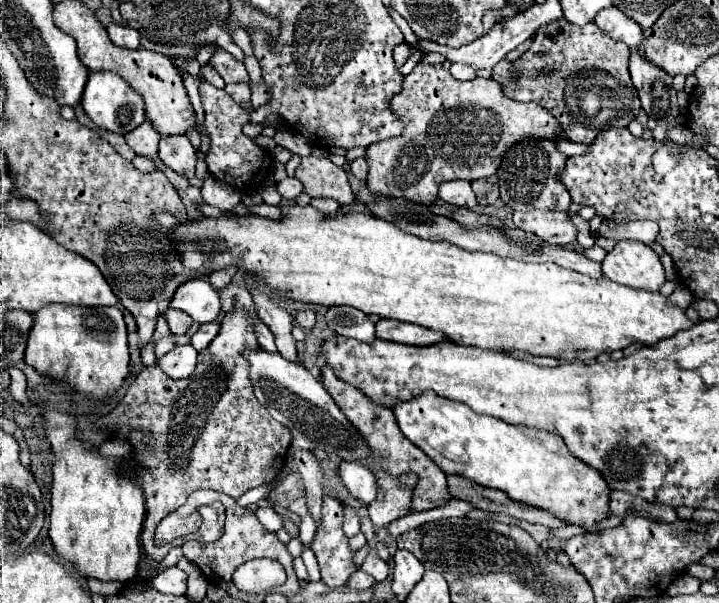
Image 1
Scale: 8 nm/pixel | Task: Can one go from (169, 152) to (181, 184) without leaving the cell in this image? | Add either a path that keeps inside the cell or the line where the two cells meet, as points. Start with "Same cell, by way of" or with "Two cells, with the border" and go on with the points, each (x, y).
Two cells, with the border (158, 156), (169, 169), (184, 175), (190, 180)

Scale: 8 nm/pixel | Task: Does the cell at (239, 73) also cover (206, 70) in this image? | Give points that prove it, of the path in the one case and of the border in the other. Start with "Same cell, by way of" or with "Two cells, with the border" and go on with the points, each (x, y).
Two cells, with the border (209, 63), (217, 70), (217, 73), (221, 75), (221, 77), (225, 80), (226, 84)

